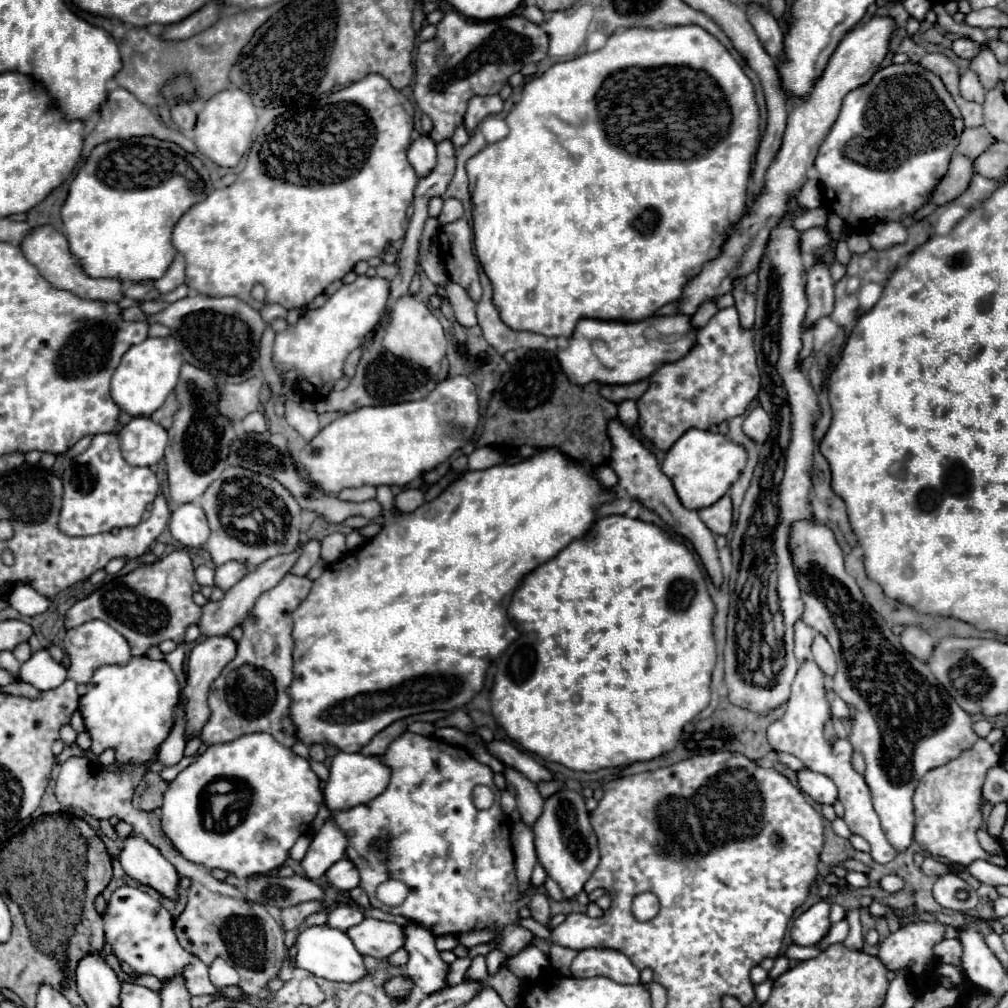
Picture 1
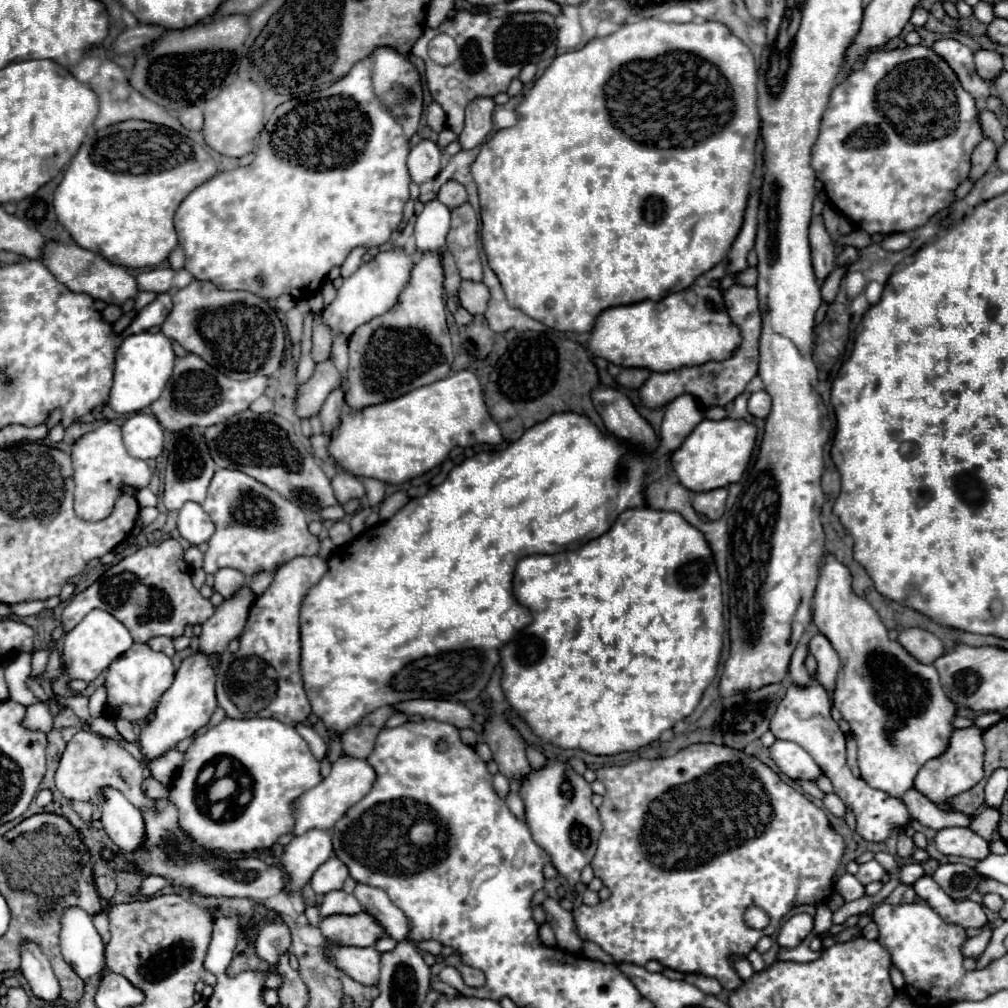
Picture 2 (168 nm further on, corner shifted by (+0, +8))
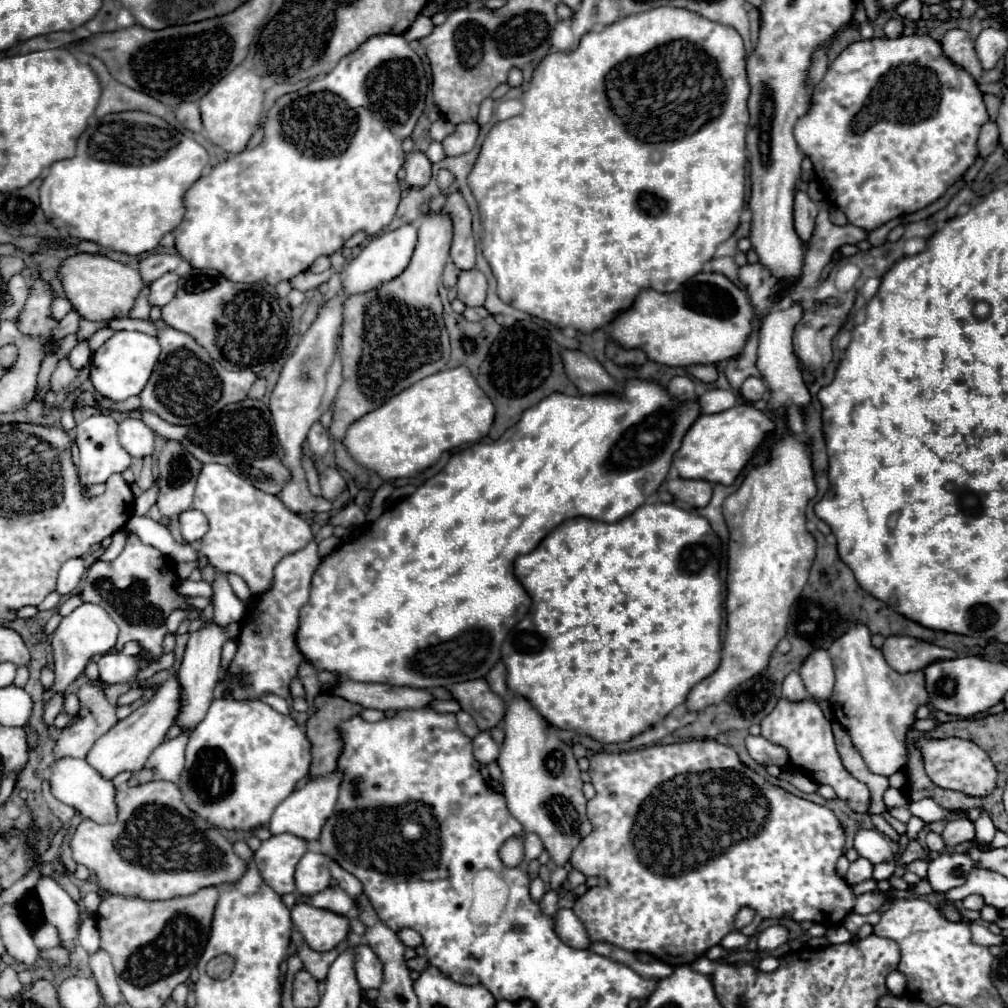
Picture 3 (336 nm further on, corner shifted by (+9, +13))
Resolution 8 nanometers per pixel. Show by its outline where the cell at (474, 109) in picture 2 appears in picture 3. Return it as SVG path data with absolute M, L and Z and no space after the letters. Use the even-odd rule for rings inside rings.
M460 123L456 127L456 131L442 141L446 157L456 157L456 155L468 153L476 143L478 131L480 131L478 123Z

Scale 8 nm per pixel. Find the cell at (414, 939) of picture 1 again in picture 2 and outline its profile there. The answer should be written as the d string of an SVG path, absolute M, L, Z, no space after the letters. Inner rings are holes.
M357 884L353 894L359 900L361 908L385 926L387 936L391 936L397 942L409 940L411 922L407 922L407 916L387 898L387 894L383 890L365 886L365 884Z

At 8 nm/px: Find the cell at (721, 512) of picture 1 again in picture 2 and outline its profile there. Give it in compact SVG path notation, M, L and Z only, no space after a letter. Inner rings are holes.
M717 488L711 492L695 494L693 508L699 514L705 514L709 520L719 520L725 512L725 500L727 500L727 488Z

